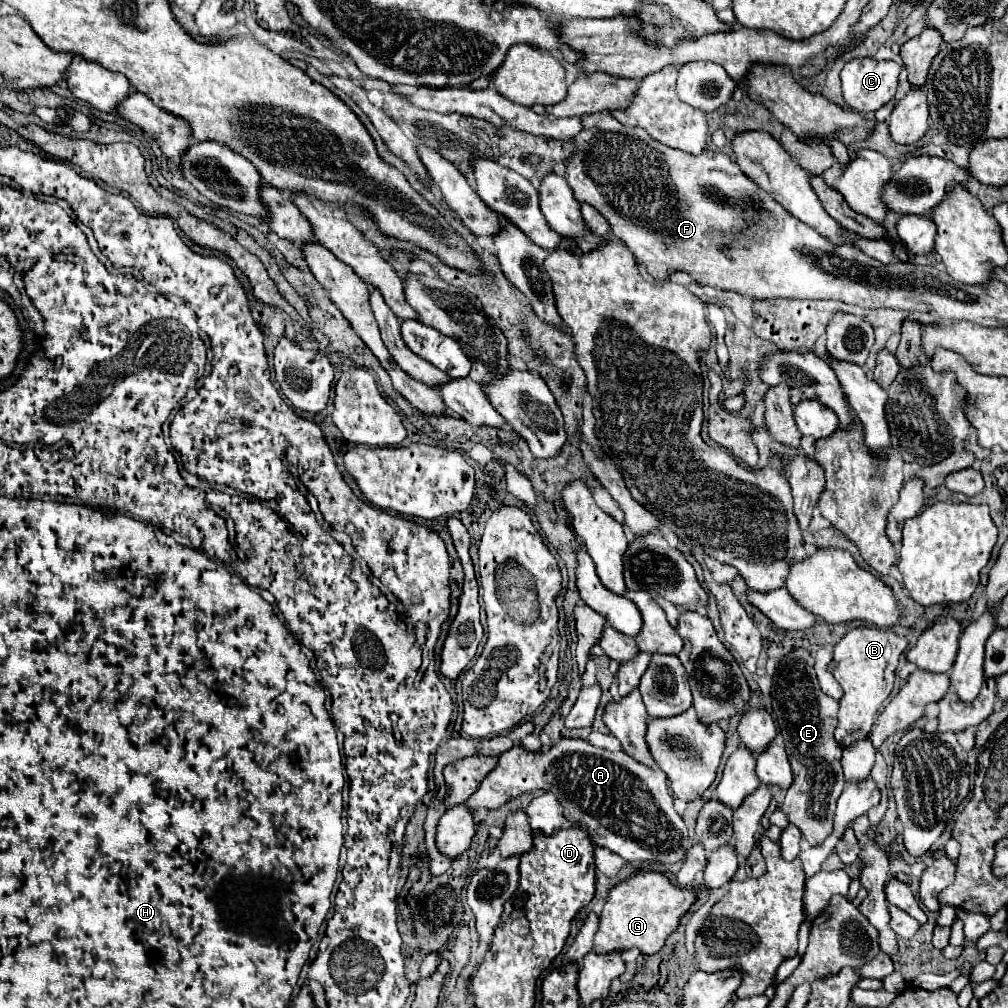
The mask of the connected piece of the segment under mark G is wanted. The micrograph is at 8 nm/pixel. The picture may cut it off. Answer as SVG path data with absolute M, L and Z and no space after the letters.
M660 872L636 874L610 890L610 896L600 914L600 928L594 938L594 952L610 954L638 948L642 954L656 954L662 950L666 938L676 930L680 916L688 912L694 902L694 892L678 888Z

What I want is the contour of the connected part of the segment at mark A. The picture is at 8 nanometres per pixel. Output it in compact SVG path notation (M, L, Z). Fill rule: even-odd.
M562 738L550 750L538 754L524 750L522 746L510 748L510 752L500 756L498 766L482 780L480 788L466 804L472 810L480 806L494 810L508 800L538 788L554 792L564 808L566 820L586 826L596 846L616 852L628 864L676 864L686 858L686 850L694 844L684 820L674 810L668 778L660 768L642 766L622 750L600 750L584 740Z

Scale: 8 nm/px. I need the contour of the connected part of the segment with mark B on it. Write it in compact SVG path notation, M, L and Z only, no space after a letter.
M852 628L834 646L832 674L844 690L844 696L838 700L840 710L838 710L838 726L834 730L834 738L842 748L868 738L884 700L892 692L894 670L906 646L908 646L908 640L904 636L898 636L890 630L880 630L880 628Z

